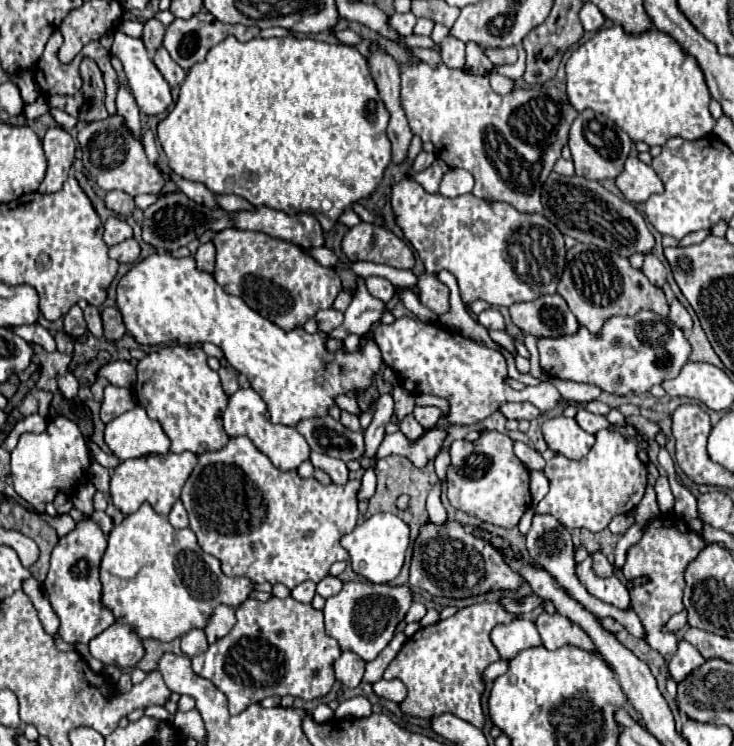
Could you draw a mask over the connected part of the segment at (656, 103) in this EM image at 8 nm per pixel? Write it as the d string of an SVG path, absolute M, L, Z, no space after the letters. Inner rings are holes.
M621 26L601 28L591 40L581 44L565 64L567 70L567 96L571 106L579 112L591 108L599 114L609 116L623 128L633 142L643 140L649 146L663 146L671 136L681 136L685 140L699 140L713 132L715 118L709 112L711 94L707 92L707 82L699 62L687 54L677 40L651 28L643 34L627 34Z

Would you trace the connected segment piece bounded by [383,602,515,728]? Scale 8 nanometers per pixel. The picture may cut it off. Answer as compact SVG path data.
M481 602L459 610L447 620L439 620L433 626L421 628L411 638L407 638L401 652L395 656L395 660L387 666L383 674L385 680L399 678L407 686L407 700L401 704L401 710L425 720L435 714L451 712L457 718L481 728L481 694L485 688L481 682L481 672L491 662L499 660L499 652L495 652L489 632L495 624L513 618L515 616L505 612L499 604Z

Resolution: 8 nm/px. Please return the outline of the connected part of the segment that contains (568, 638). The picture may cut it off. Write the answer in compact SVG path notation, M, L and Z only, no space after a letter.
M541 612L535 620L535 626L541 634L543 646L547 650L555 650L561 646L577 646L581 650L595 650L595 644L591 642L591 638L585 634L585 630L581 626L577 626L575 622L571 622L569 618L561 616L559 612L549 614L549 612Z

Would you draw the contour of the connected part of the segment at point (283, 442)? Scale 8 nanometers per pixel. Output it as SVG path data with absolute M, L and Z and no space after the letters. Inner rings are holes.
M239 388L233 396L229 396L229 406L223 414L223 426L231 438L247 436L263 454L269 456L269 460L279 470L293 470L303 460L309 458L309 444L305 442L305 438L293 426L273 424L265 402L261 400L261 396L253 388Z

